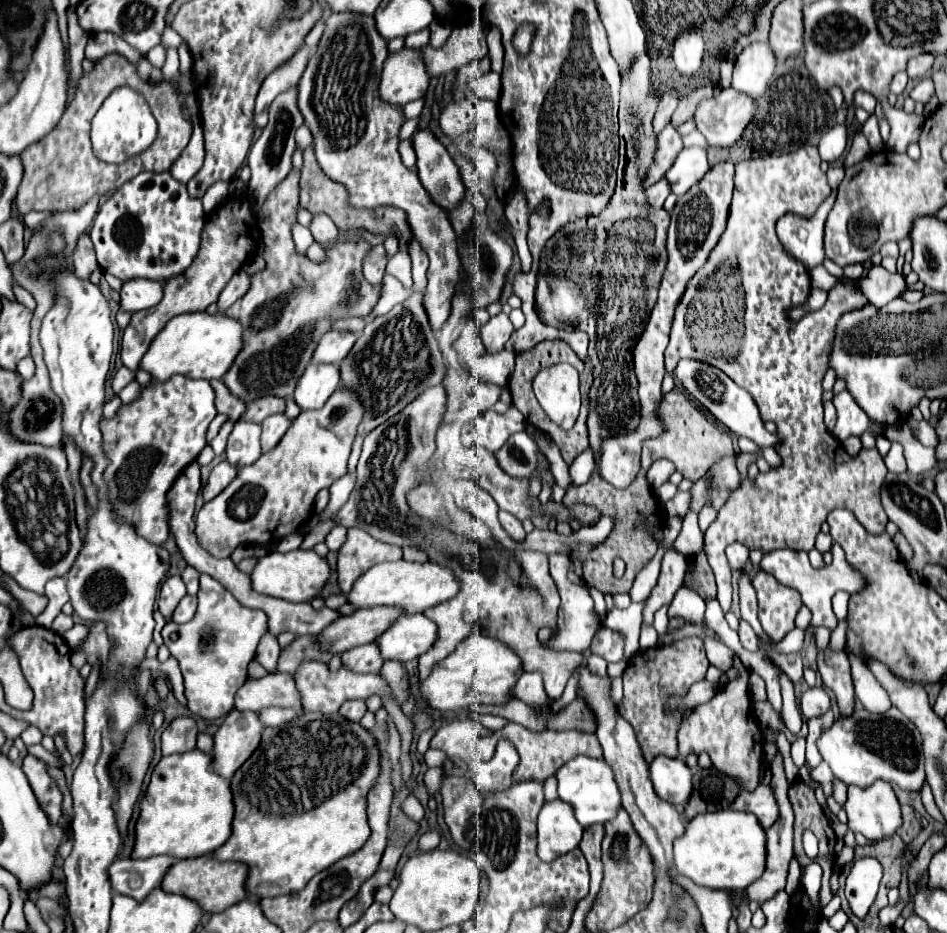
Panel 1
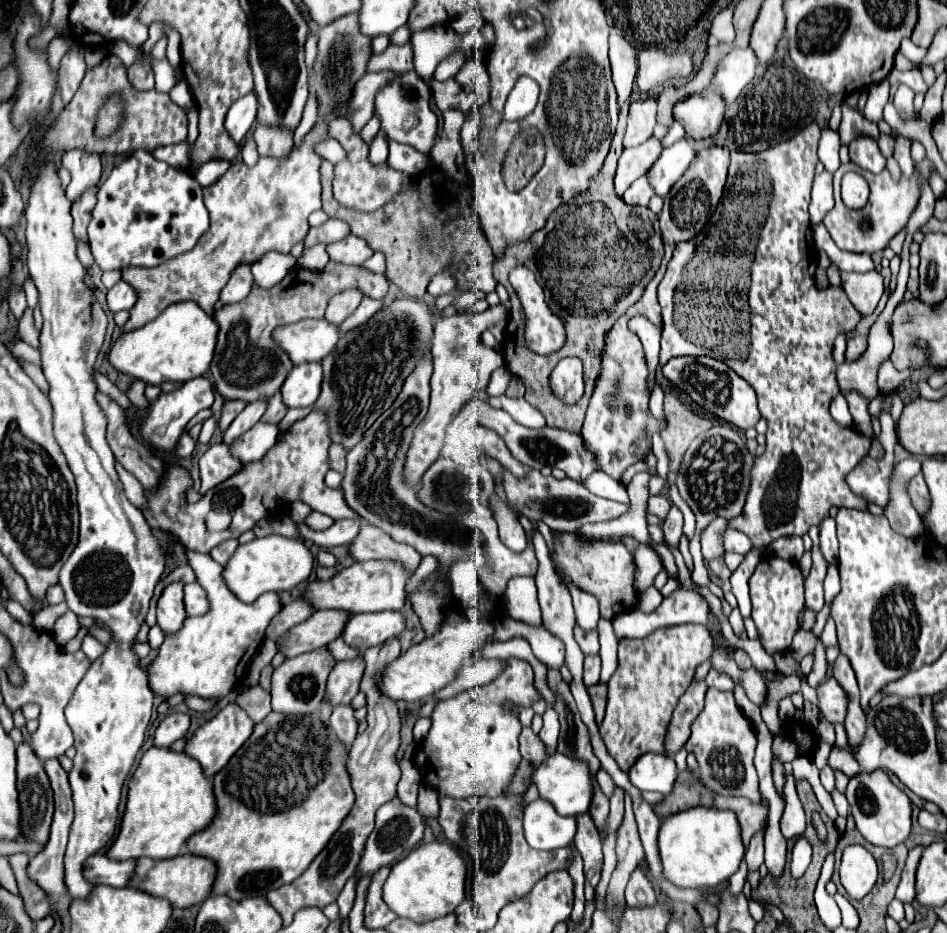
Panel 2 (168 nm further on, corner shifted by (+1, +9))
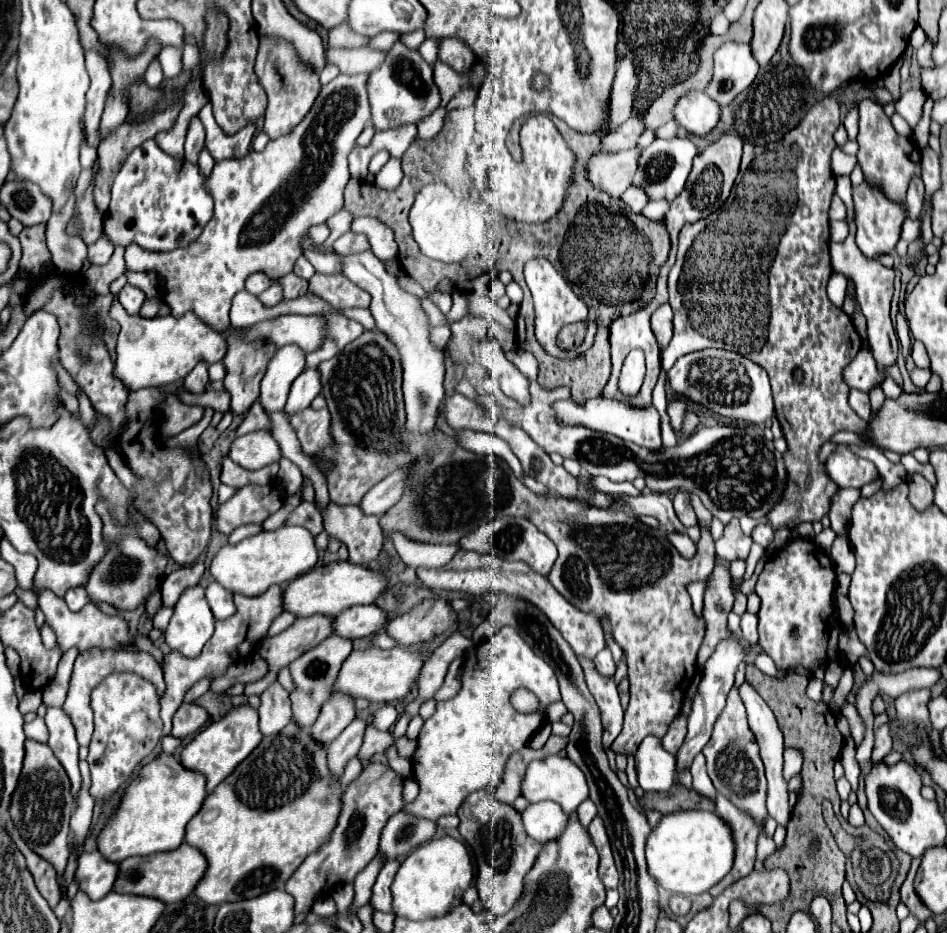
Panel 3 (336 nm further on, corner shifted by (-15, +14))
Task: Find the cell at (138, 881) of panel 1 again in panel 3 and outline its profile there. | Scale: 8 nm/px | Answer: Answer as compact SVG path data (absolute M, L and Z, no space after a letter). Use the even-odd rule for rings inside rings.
M84 852L78 858L78 868L76 868L76 882L78 888L88 894L90 900L100 900L104 898L116 880L118 866L104 860L98 852Z

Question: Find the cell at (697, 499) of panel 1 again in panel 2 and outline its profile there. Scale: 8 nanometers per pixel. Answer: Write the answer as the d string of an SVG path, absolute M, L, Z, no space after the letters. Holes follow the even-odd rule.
M672 505L666 521L664 521L664 539L666 539L666 545L670 549L676 549L678 547L678 541L682 537L682 511Z

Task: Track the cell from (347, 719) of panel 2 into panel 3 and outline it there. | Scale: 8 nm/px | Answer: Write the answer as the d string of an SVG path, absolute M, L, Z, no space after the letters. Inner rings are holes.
M352 720L348 728L328 746L328 768L334 780L338 780L344 772L344 766L350 758L356 756L356 752L362 746L366 722L364 720Z

